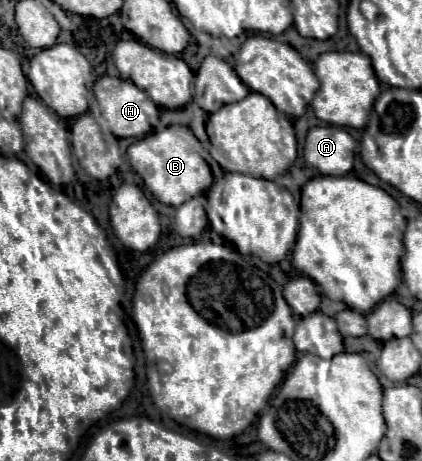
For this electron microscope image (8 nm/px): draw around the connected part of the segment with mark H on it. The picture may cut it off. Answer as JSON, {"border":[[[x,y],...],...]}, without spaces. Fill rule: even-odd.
{"border":[[[120,72],[118,73],[118,77],[102,76],[94,84],[94,96],[100,104],[102,116],[106,118],[106,122],[110,126],[110,132],[116,138],[126,138],[126,136],[140,138],[140,136],[150,133],[157,125],[162,110],[171,108],[156,106],[154,100],[144,90],[140,90],[132,80],[126,80],[120,76]]]}

